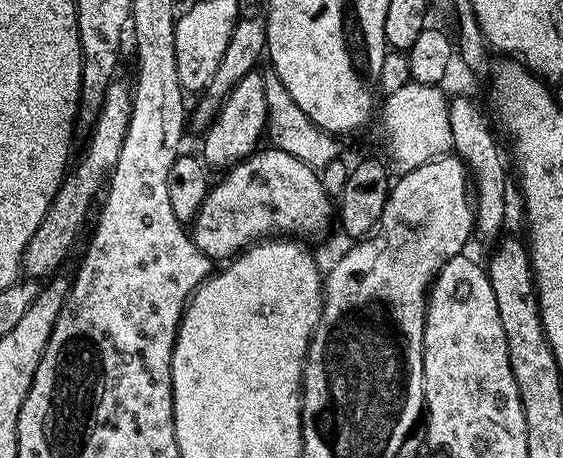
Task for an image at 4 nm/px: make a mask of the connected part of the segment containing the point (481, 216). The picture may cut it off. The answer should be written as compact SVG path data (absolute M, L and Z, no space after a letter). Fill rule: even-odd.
M455 95L449 97L449 110L447 111L447 120L451 123L451 143L453 144L452 152L455 154L457 158L460 159L461 162L465 165L465 168L468 172L469 179L471 182L471 200L473 202L473 231L476 237L476 240L481 241L489 241L488 243L493 243L498 240L502 236L503 230L501 228L505 225L505 165L507 169L507 161L501 158L501 149L497 146L497 141L493 138L493 129L494 126L491 124L490 118L486 116L484 117L481 114L481 109L479 106L476 105L475 102L472 101L469 97L455 97Z

